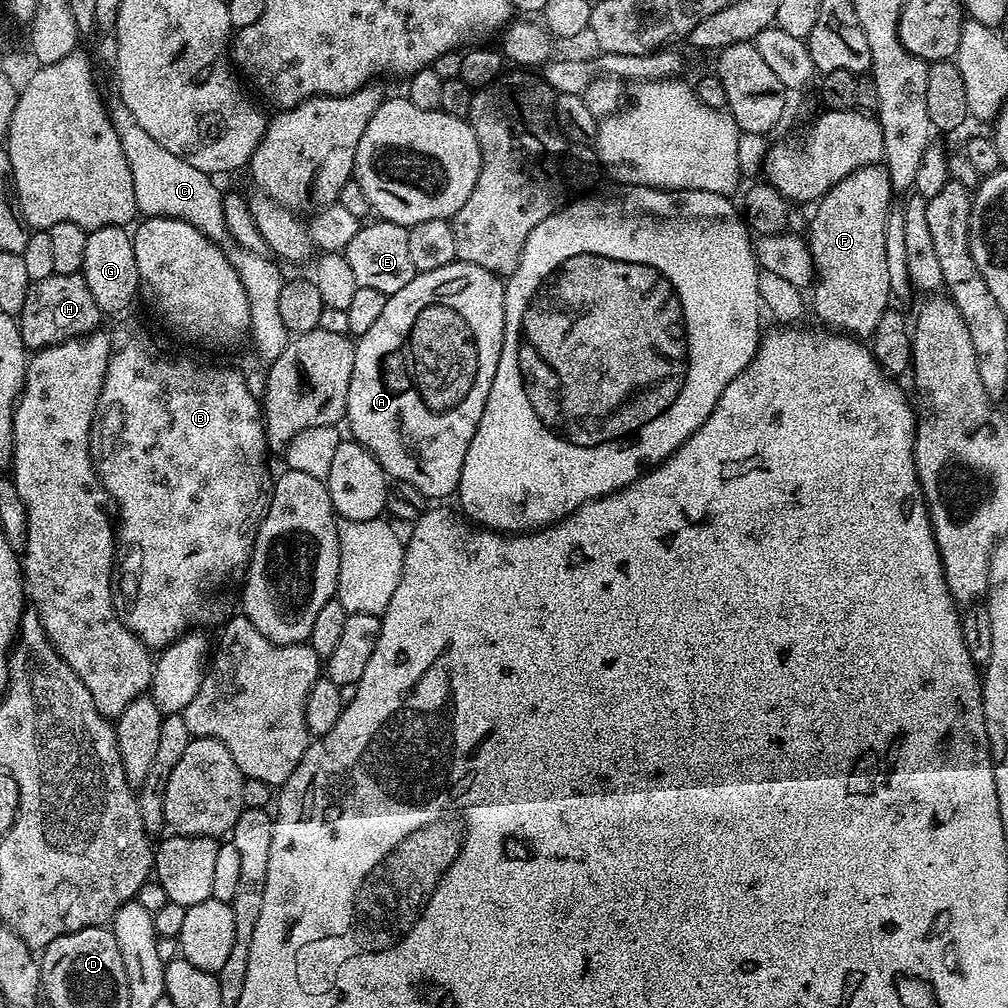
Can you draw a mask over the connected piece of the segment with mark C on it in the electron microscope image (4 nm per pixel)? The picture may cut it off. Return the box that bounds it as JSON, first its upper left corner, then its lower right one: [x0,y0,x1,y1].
[110,98,228,245]

